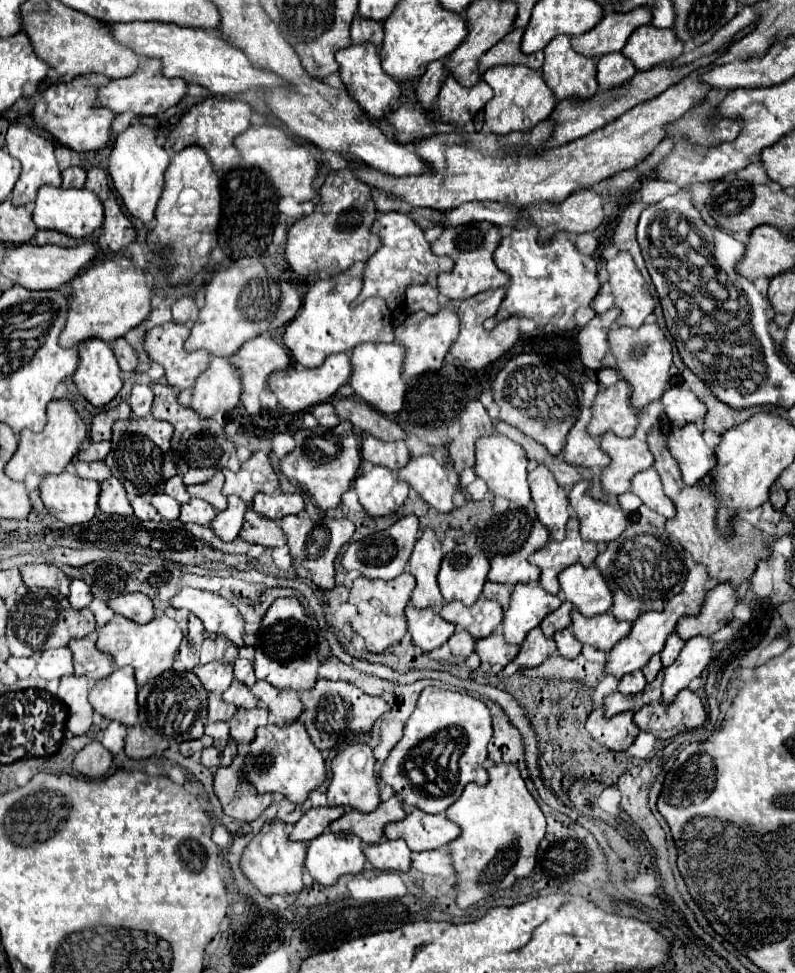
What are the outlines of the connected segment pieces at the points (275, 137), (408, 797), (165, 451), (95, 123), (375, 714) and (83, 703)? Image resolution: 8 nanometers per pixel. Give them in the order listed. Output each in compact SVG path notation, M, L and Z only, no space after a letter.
M264 125L264 127L250 127L242 135L234 139L234 147L240 151L244 163L248 167L260 169L266 177L270 177L270 183L274 185L280 199L278 211L280 214L297 220L300 217L300 203L314 201L318 197L318 191L312 187L312 181L318 171L318 161L312 157L312 153L300 145L288 145L288 139L282 129Z
M426 687L420 693L414 713L406 721L402 739L396 743L394 751L386 757L382 771L380 771L380 779L386 785L390 785L396 795L402 797L402 803L414 805L414 807L418 807L426 813L434 813L434 815L444 813L460 797L464 787L470 781L476 781L478 771L488 757L486 745L488 745L490 737L492 737L490 711L480 699L476 699L468 693L460 693L460 691Z
M144 417L144 419L126 419L114 423L112 427L112 451L104 459L108 469L120 483L124 485L128 495L142 495L152 497L156 491L164 489L164 483L176 475L176 465L172 461L170 439L172 439L172 425Z
M82 79L56 83L42 93L40 101L36 101L32 117L36 125L48 131L60 145L72 151L96 151L108 143L110 125L116 115L106 107L96 109L94 101L96 101L96 87L86 85Z
M318 679L310 691L304 691L300 695L300 701L304 703L304 713L298 721L306 727L312 743L320 751L330 751L334 747L346 745L360 733L370 733L376 719L390 711L390 705L384 699L366 695L350 683L330 679Z
M68 675L60 679L58 697L68 707L66 727L72 735L84 735L92 725L92 707L88 703L90 681L78 675Z

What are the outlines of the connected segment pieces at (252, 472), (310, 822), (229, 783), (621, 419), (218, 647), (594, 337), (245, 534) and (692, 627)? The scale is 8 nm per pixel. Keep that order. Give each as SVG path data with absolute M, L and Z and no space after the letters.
M254 453L248 461L240 465L238 471L224 471L226 483L222 493L238 495L248 507L252 507L252 499L256 493L274 493L278 487L278 475L270 465L266 453Z
M316 807L302 815L302 819L294 825L292 833L288 835L290 841L304 841L308 843L316 835L322 835L328 825L344 815L344 807Z
M238 755L230 767L220 767L214 773L214 793L226 815L240 821L254 821L272 803L272 795L260 795L250 783L244 783L242 763L244 757Z
M624 379L596 395L592 403L592 419L588 423L588 435L598 437L606 431L612 431L618 437L632 437L636 425L636 413L630 405L630 387Z
M222 637L216 639L206 639L200 645L200 661L202 663L224 663L224 665L232 665L238 659L238 649L232 647L232 643L228 643Z
M616 307L608 309L606 313L596 315L592 321L588 321L578 331L578 349L580 349L580 361L584 367L598 371L602 367L602 357L608 353L608 331L610 325L618 319L620 311Z
M248 509L244 515L244 525L238 535L242 541L258 543L264 547L284 547L284 531L280 531L280 523L272 519L264 519L262 515L256 515L254 509Z
M730 583L716 585L704 597L704 605L696 617L684 617L676 623L676 633L688 641L696 635L708 637L732 619L732 609L736 605L736 587Z

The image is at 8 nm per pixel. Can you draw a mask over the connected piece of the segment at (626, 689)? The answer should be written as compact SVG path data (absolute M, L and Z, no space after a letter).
M634 671L634 673L624 675L624 679L618 685L618 691L624 695L634 695L634 693L640 693L644 689L644 685L646 685L646 679L644 679L642 671Z

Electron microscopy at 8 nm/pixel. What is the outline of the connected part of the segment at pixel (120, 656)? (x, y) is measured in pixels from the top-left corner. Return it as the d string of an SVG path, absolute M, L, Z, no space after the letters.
M114 615L112 621L106 623L104 627L100 627L100 629L96 629L96 633L98 633L96 647L102 653L108 653L112 657L112 665L116 669L124 667L124 665L134 667L138 687L144 687L150 679L162 675L164 671L168 671L172 667L174 653L176 653L180 641L182 641L182 631L180 631L178 623L170 617L166 617L166 615L154 617L146 625L140 625L140 623L134 623L126 617Z

